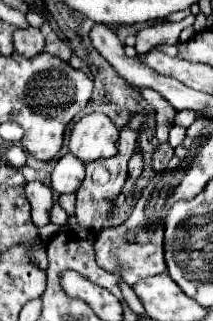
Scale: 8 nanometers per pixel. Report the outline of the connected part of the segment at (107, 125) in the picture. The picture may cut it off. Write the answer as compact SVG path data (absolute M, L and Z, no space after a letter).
M103 113L81 117L69 137L69 149L85 163L117 155L119 129Z

